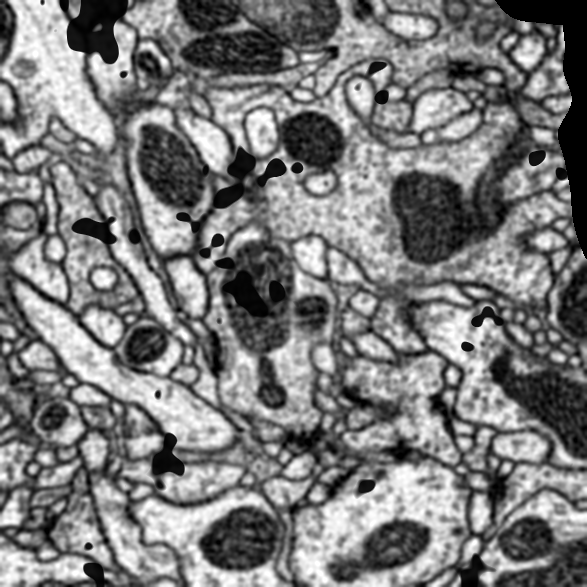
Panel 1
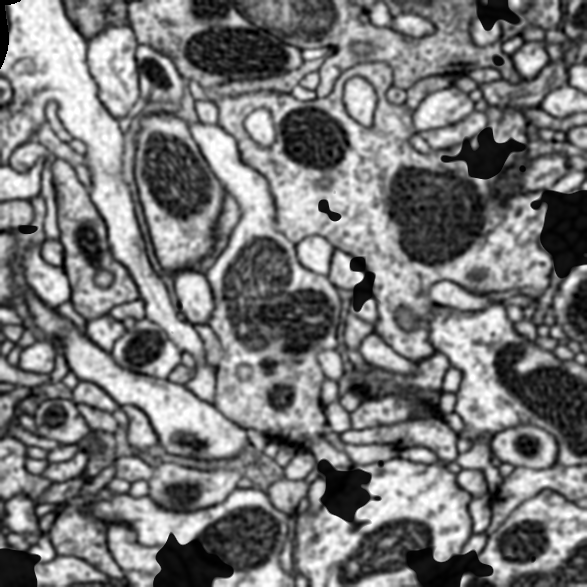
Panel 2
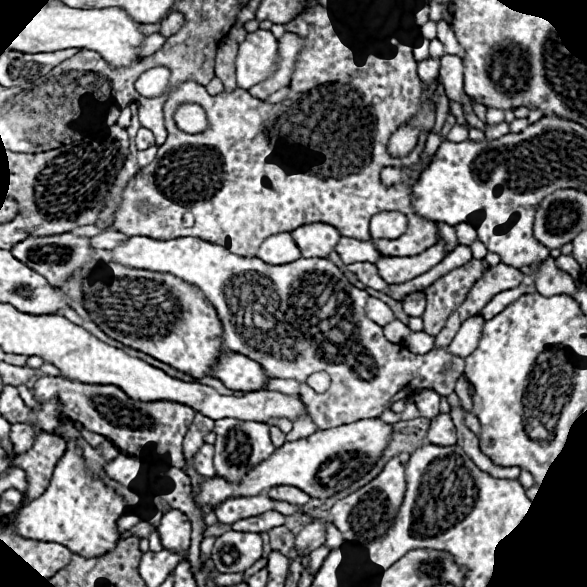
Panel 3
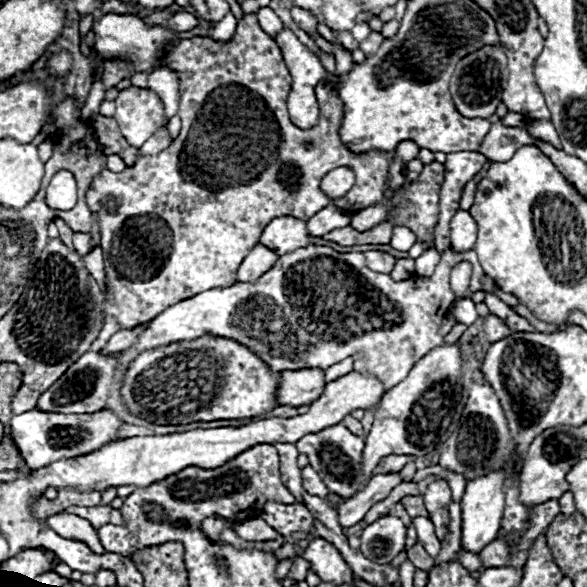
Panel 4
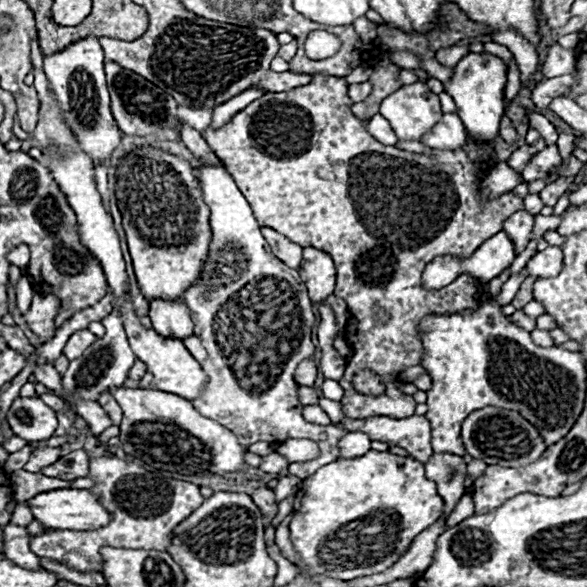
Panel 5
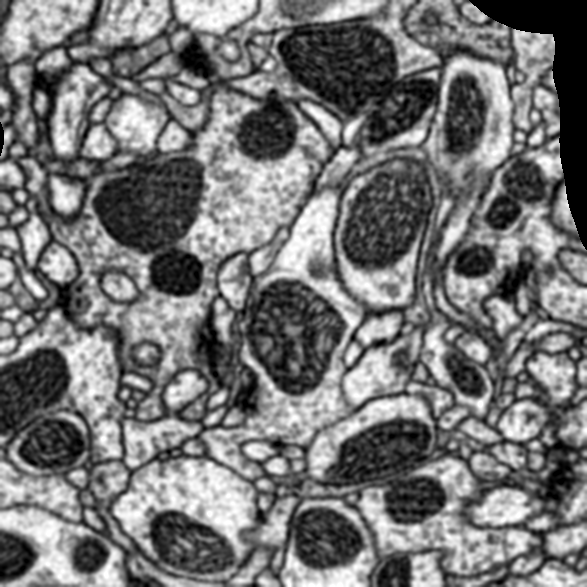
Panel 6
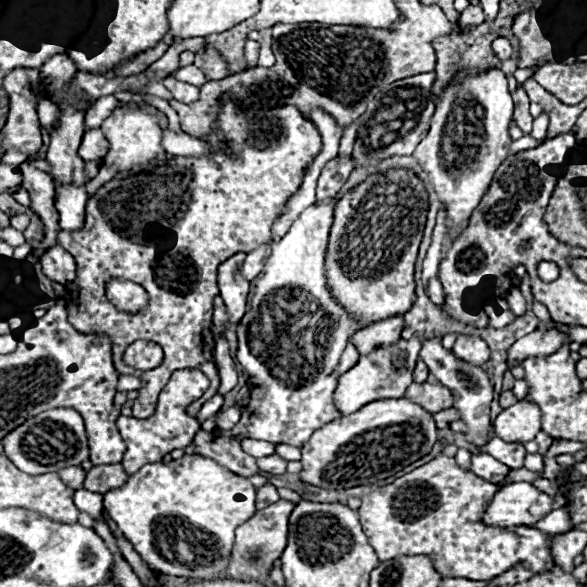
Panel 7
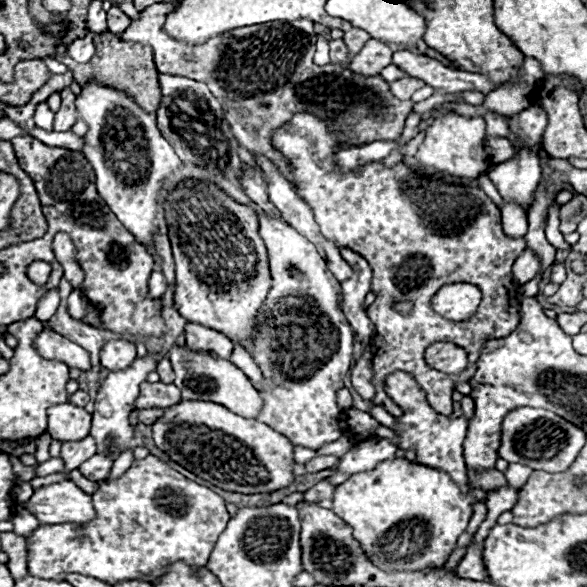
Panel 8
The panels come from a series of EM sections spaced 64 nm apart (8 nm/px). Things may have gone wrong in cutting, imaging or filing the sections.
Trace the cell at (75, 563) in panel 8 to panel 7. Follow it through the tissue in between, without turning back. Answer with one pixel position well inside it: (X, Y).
(434, 512)

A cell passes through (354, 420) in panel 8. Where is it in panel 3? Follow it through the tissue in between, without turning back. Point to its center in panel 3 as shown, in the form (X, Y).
(421, 342)

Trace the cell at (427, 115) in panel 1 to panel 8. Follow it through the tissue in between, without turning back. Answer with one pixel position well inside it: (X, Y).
(454, 146)

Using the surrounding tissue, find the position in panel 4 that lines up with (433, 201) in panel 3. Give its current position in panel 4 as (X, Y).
(360, 140)

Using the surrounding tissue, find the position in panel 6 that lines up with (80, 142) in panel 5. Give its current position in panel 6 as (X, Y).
(470, 143)

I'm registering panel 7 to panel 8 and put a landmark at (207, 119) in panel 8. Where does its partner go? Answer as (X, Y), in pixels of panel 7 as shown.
(379, 119)

